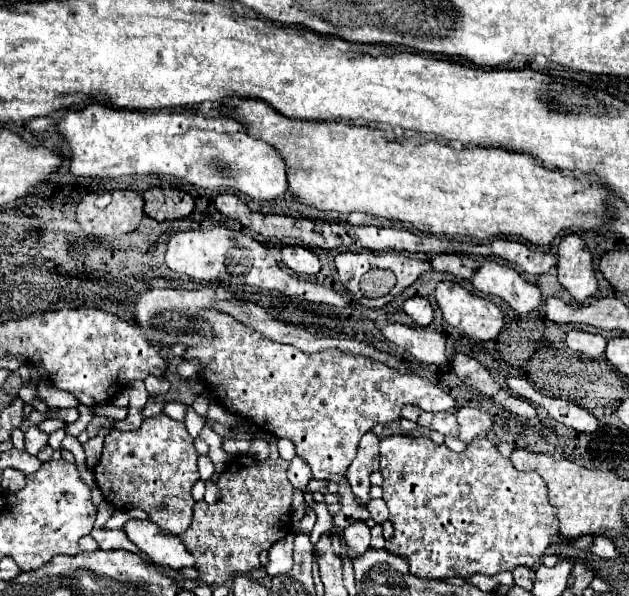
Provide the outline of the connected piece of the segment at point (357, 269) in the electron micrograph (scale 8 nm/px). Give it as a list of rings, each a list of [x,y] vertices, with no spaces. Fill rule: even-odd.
[[[340,253],[336,255],[334,263],[336,263],[336,269],[338,269],[338,275],[340,275],[340,281],[354,293],[358,295],[358,299],[362,303],[366,303],[364,295],[360,293],[360,277],[374,267],[374,259],[376,255],[374,253]]]

